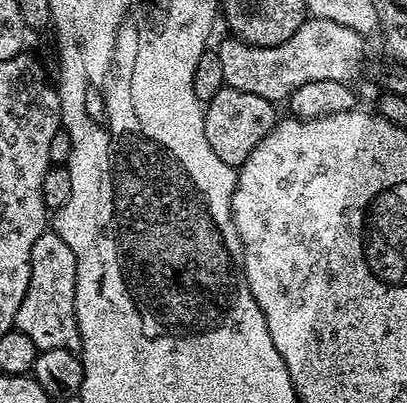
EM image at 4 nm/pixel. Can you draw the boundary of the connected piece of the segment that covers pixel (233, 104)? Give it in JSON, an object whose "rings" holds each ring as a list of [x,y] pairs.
{"rings":[[[224,85],[221,92],[205,104],[205,140],[209,140],[209,148],[213,148],[213,152],[217,152],[229,168],[238,168],[275,126],[275,110],[277,106],[274,102],[253,96],[253,92],[237,92],[237,88]]]}

